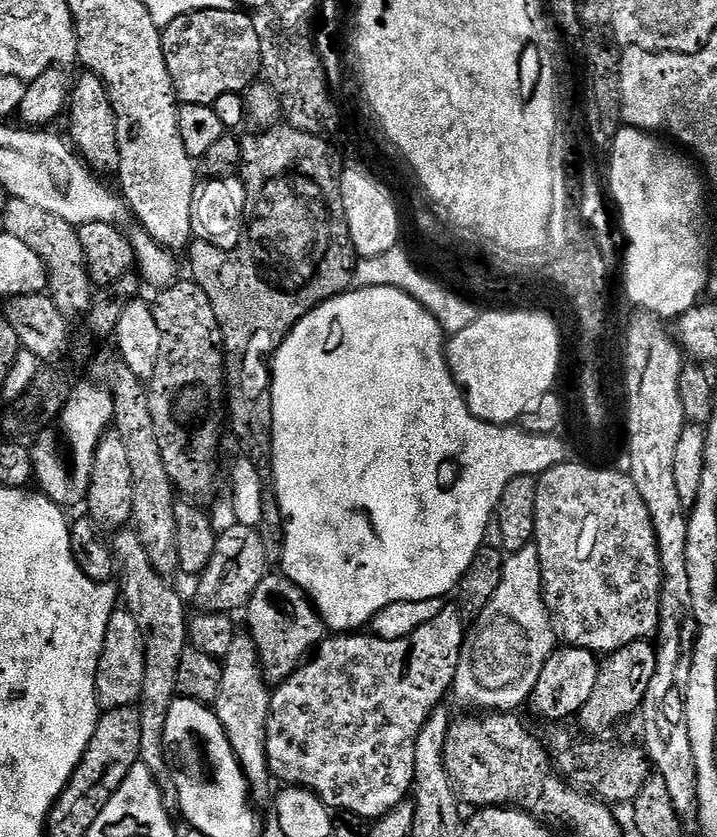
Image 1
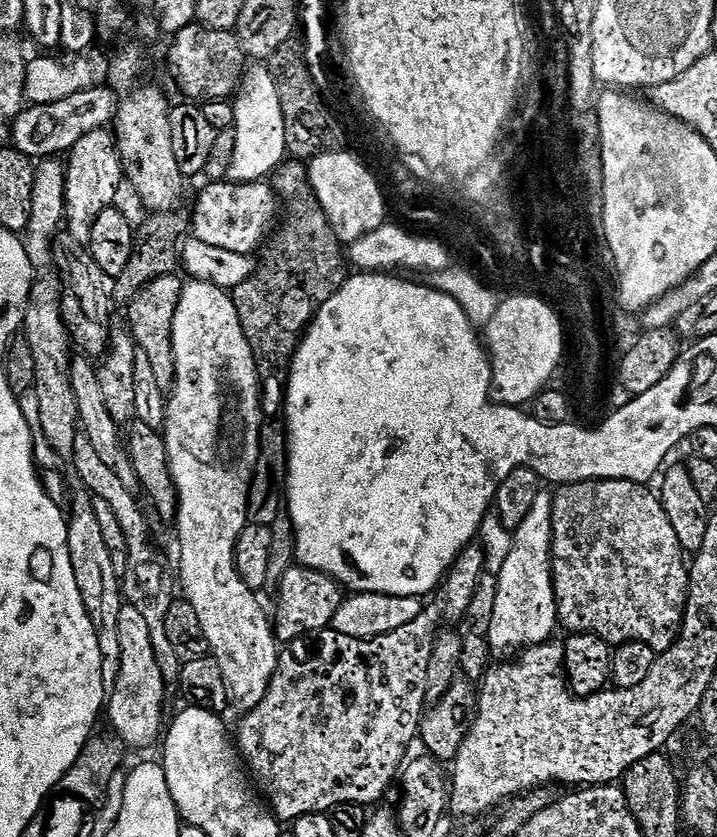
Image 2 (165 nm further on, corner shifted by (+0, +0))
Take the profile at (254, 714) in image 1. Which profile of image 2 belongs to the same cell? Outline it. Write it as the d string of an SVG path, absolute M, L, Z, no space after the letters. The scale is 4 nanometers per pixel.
M192 280L184 284L184 292L180 295L178 310L174 314L174 326L172 327L172 349L176 359L176 372L172 376L172 387L167 393L167 408L165 410L165 422L162 435L166 442L166 454L170 458L170 474L174 478L176 493L180 499L180 509L176 512L174 527L180 535L180 576L178 572L178 584L184 587L183 599L192 604L198 620L201 622L203 639L208 639L211 655L216 657L218 666L222 666L222 678L226 678L226 694L229 705L237 708L240 714L254 710L262 698L266 698L266 690L272 681L272 675L276 669L278 659L278 641L274 631L273 621L264 613L260 605L257 593L240 576L236 569L236 543L245 528L249 527L248 499L252 493L252 481L257 479L256 467L260 464L260 427L264 424L264 412L260 409L260 383L262 377L256 368L256 355L252 352L250 342L242 330L242 322L238 318L238 310L234 306L231 295L225 289L214 286L210 280Z

